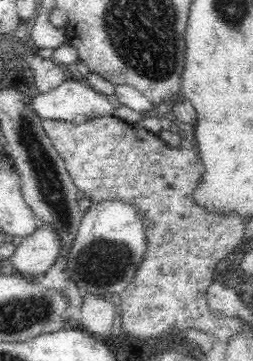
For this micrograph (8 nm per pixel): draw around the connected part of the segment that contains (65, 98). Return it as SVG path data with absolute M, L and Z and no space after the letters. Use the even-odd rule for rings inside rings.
M63 82L46 94L37 94L28 106L41 120L60 120L75 126L89 125L94 118L114 116L114 99L81 82Z

